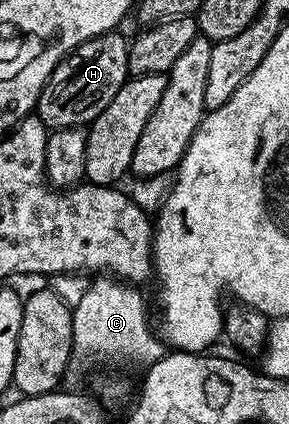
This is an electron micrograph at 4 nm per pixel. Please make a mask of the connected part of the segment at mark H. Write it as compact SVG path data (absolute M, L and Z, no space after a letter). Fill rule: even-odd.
M113 30L82 42L52 71L34 109L35 115L49 130L87 126L110 106L110 98L114 98L129 79L129 41L123 40L120 34Z

